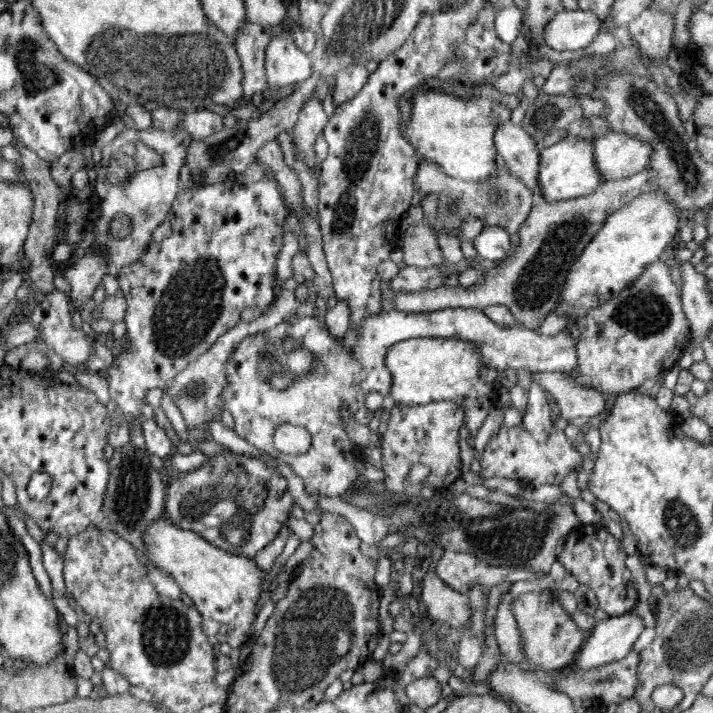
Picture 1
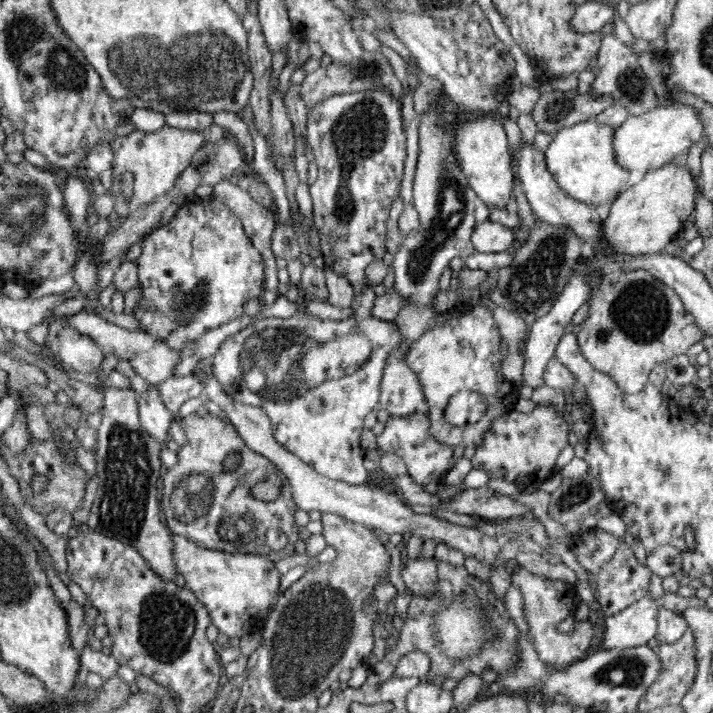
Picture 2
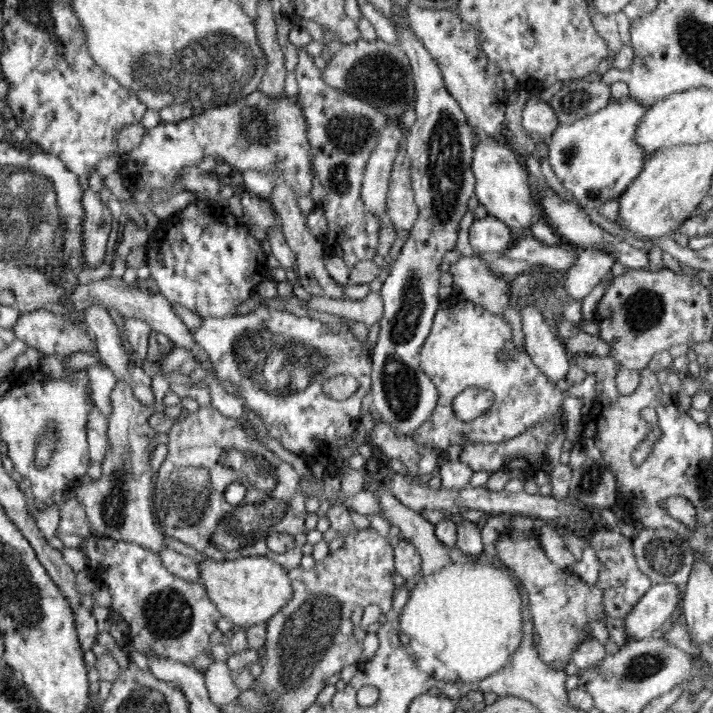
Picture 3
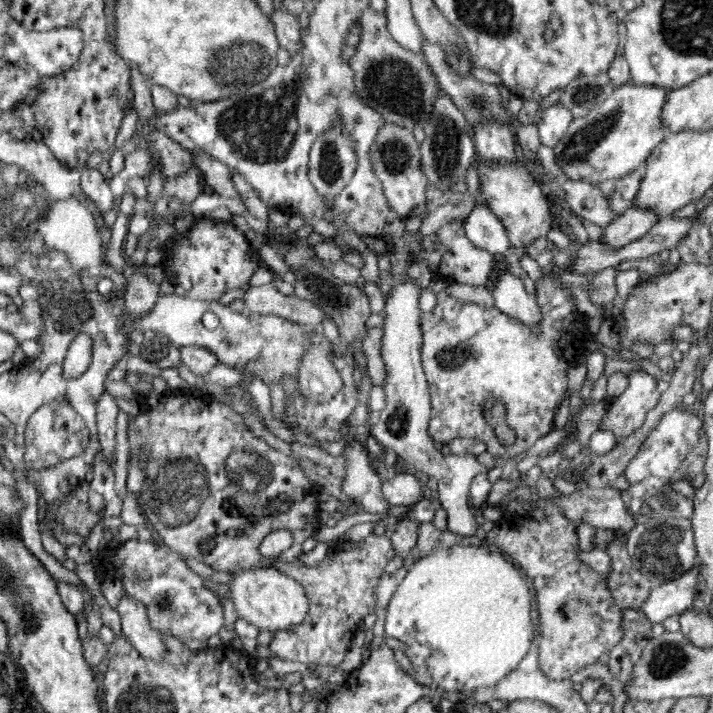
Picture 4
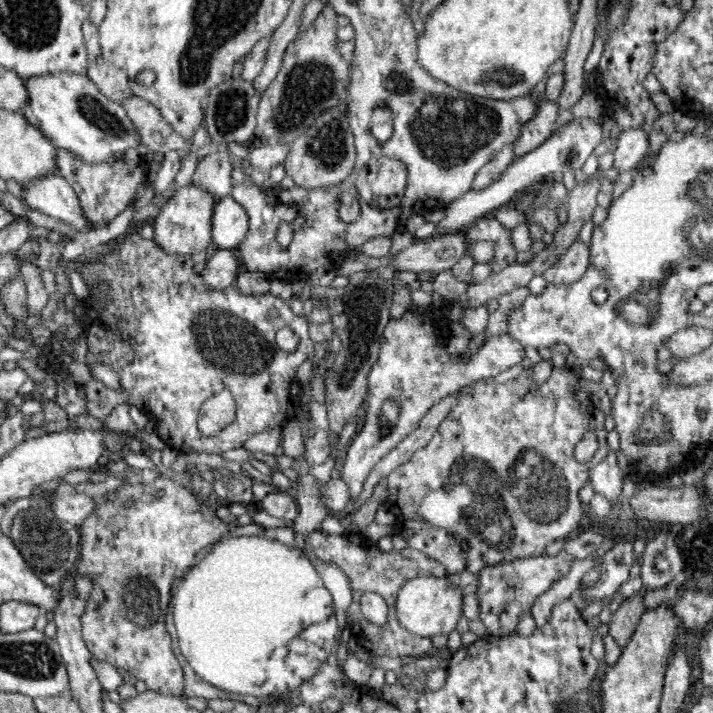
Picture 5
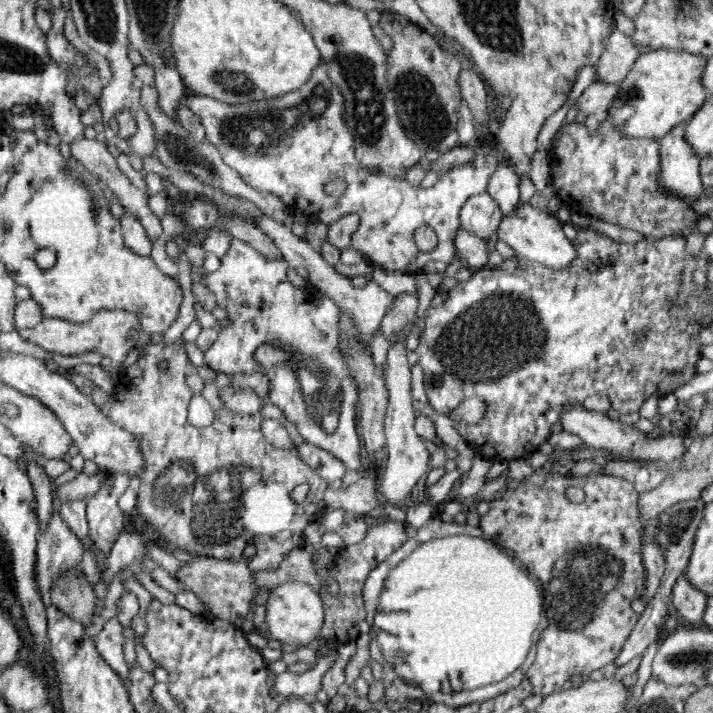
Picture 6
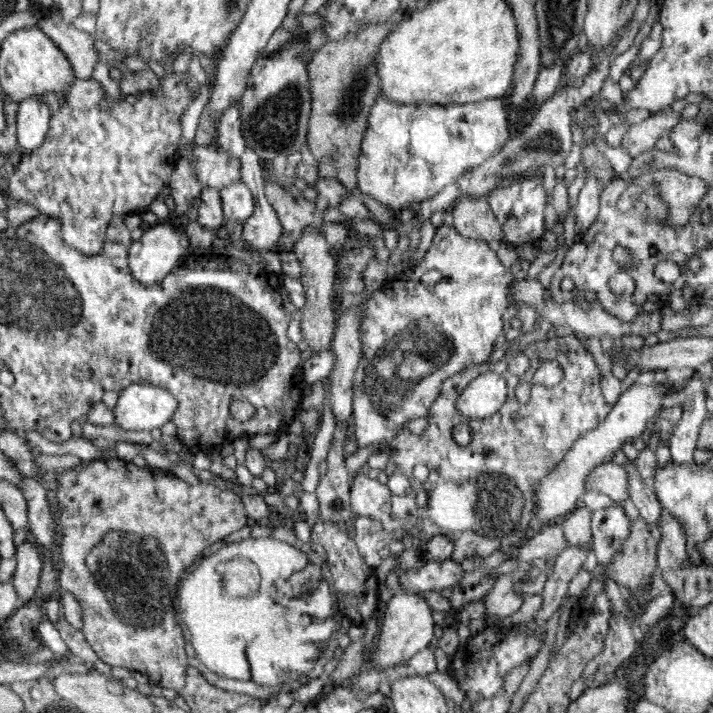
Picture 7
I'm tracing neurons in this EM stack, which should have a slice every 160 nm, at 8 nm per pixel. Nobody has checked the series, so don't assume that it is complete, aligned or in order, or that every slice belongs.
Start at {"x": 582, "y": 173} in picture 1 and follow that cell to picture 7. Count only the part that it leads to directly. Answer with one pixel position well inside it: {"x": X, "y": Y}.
{"x": 30, "y": 66}

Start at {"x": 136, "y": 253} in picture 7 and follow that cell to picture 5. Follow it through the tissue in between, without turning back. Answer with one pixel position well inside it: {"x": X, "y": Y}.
{"x": 183, "y": 226}

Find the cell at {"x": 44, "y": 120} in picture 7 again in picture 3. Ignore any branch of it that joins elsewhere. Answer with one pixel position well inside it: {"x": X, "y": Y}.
{"x": 592, "y": 265}

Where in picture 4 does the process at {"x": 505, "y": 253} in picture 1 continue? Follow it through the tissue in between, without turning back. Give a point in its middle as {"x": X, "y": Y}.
{"x": 483, "y": 228}

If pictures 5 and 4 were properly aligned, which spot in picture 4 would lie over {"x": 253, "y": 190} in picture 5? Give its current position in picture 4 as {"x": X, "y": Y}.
{"x": 459, "y": 190}

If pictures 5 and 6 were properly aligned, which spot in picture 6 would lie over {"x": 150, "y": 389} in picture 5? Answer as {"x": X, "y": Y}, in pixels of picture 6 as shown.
{"x": 562, "y": 389}

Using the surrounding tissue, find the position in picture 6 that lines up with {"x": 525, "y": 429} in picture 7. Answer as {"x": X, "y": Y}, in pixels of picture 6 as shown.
{"x": 187, "y": 429}

